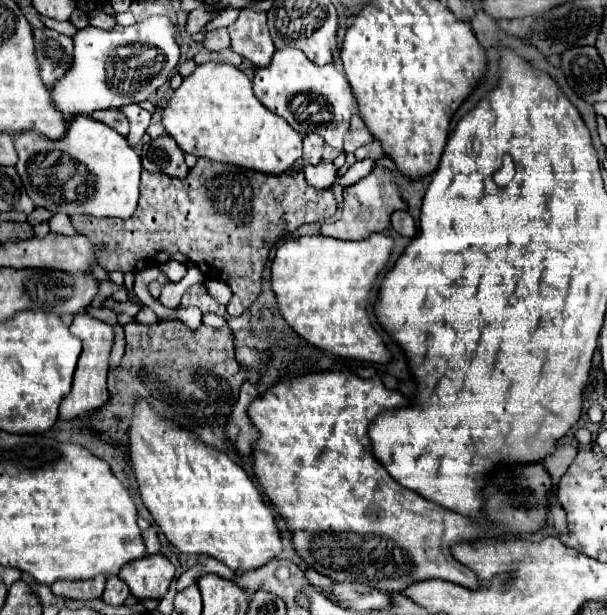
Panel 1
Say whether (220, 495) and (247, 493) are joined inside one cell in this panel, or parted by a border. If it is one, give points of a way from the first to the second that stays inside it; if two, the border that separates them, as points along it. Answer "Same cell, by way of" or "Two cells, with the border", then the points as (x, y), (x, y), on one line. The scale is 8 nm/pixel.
Same cell, by way of (234, 490)

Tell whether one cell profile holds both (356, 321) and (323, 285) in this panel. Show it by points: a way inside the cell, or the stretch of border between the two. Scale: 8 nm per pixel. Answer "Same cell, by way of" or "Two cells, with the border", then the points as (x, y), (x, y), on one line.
Same cell, by way of (347, 313)

